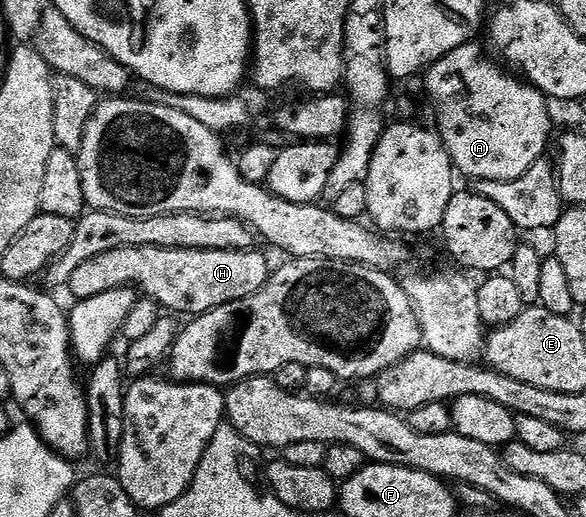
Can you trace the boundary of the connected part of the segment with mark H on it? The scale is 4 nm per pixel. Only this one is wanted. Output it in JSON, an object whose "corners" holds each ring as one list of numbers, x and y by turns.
{"corners":[[118,247,114,251,106,251,94,259,86,259,74,275,70,275,67,292,73,293,76,301,90,299,94,295,102,295,102,291,135,287,143,296,152,297,165,310,173,314,188,313,199,315,214,307,222,307,231,301,254,295,268,281,270,264,259,253,259,248,250,249,171,249,170,247]]}

